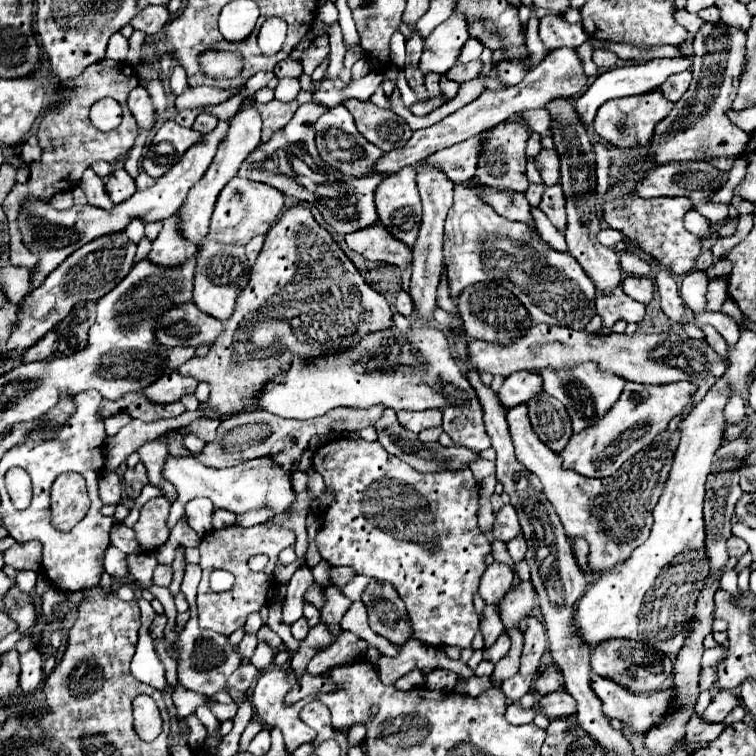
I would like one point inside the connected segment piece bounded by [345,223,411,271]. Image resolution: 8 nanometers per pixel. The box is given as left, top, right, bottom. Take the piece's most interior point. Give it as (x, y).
(375, 242)

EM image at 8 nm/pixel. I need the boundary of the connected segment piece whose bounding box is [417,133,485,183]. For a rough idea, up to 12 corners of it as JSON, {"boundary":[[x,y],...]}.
{"boundary":[[483,135],[419,161],[453,183],[473,179]]}

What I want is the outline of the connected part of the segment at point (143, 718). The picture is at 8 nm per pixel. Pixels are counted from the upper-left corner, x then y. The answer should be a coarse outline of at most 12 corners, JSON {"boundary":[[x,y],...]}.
{"boundary":[[152,697],[133,699],[135,731],[151,741],[161,733]]}

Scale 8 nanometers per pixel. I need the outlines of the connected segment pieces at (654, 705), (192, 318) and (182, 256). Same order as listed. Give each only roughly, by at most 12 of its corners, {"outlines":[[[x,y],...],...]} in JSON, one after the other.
{"outlines":[[[593,673],[605,717],[639,737],[669,717],[673,687],[635,695]],[[185,303],[165,313],[167,347],[213,345],[223,323]],[[179,213],[163,221],[149,259],[163,267],[197,251],[181,233]]]}

